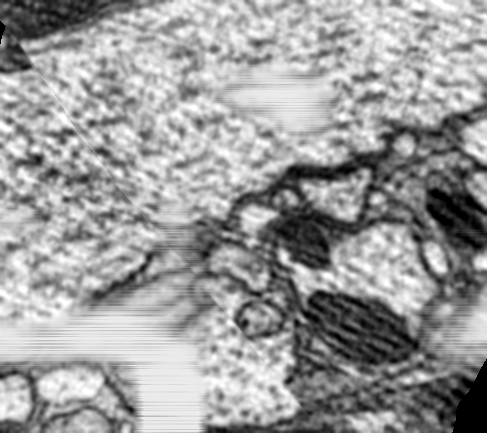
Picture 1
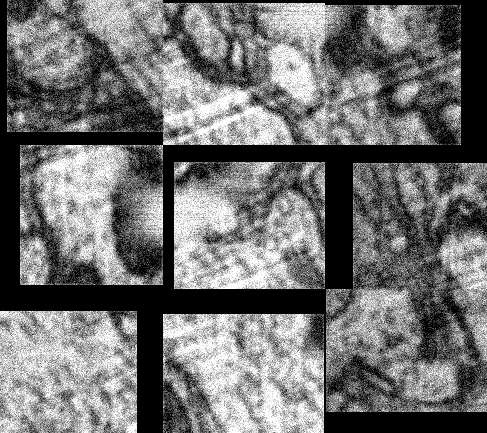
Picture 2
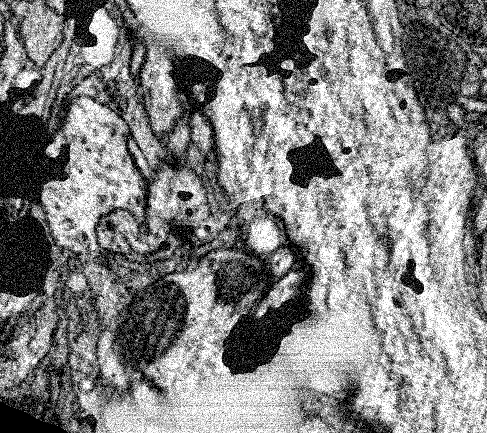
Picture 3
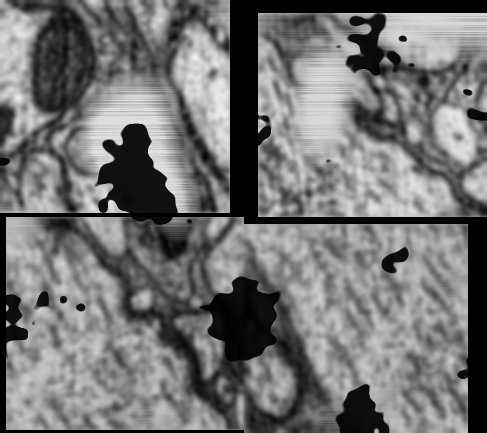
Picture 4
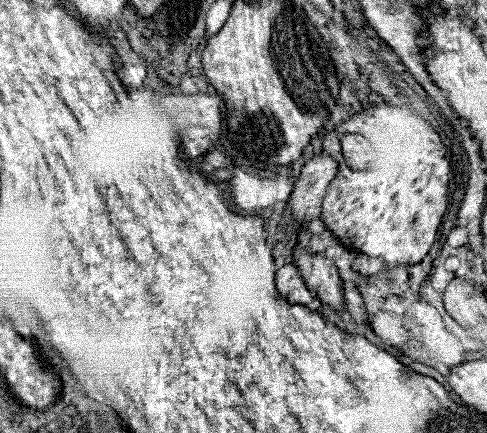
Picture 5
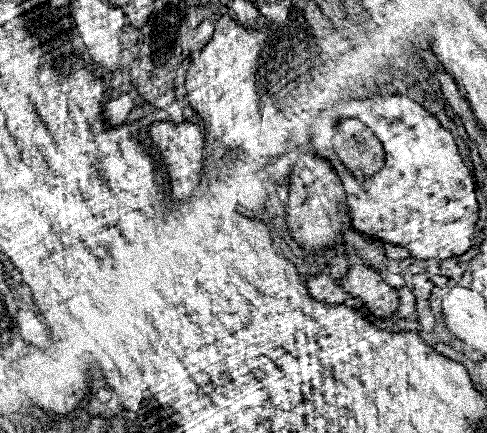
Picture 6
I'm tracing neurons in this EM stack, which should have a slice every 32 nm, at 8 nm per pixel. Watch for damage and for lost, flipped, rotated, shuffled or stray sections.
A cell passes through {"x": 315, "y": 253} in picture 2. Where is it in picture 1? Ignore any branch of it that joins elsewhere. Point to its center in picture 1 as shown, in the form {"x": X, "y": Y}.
{"x": 245, "y": 266}

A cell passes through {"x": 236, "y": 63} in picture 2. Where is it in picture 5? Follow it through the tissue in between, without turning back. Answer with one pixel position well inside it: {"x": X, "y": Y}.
{"x": 354, "y": 303}

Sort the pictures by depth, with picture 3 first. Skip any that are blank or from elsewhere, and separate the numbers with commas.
3, 2, 6, 4, 1, 5

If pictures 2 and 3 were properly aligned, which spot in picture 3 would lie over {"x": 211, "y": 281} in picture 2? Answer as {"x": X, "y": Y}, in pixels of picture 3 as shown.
{"x": 334, "y": 197}

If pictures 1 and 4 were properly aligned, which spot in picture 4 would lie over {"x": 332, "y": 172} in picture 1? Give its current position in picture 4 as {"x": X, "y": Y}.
{"x": 190, "y": 349}

